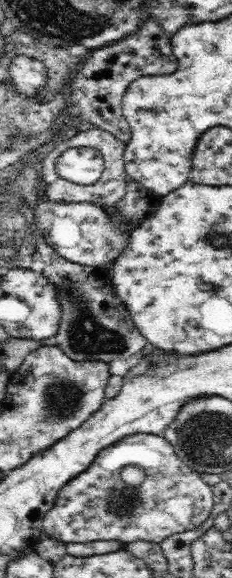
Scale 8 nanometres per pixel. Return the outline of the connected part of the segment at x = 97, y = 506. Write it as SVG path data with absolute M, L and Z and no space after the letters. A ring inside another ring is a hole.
M129 435L128 437L122 438L120 442L116 442L113 446L102 450L93 460L93 463L87 467L87 471L83 471L83 473L73 477L71 481L68 481L63 487L61 487L61 491L58 491L57 493L55 505L51 510L47 511L45 517L43 518L43 536L57 538L65 543L87 543L88 541L97 540L117 540L122 541L126 546L131 542L141 540L160 544L166 537L169 537L170 535L181 533L182 531L189 531L190 529L199 527L199 525L201 525L209 517L212 507L214 506L214 495L212 492L212 487L205 483L199 474L199 472L193 471L193 469L191 469L188 465L185 465L185 462L179 458L175 452L175 449L171 446L171 444L169 444L169 442L167 442L167 439L165 439L163 435ZM126 465L138 465L144 469L145 478L138 487L130 487L125 482L123 482L123 480L121 480L119 472Z

